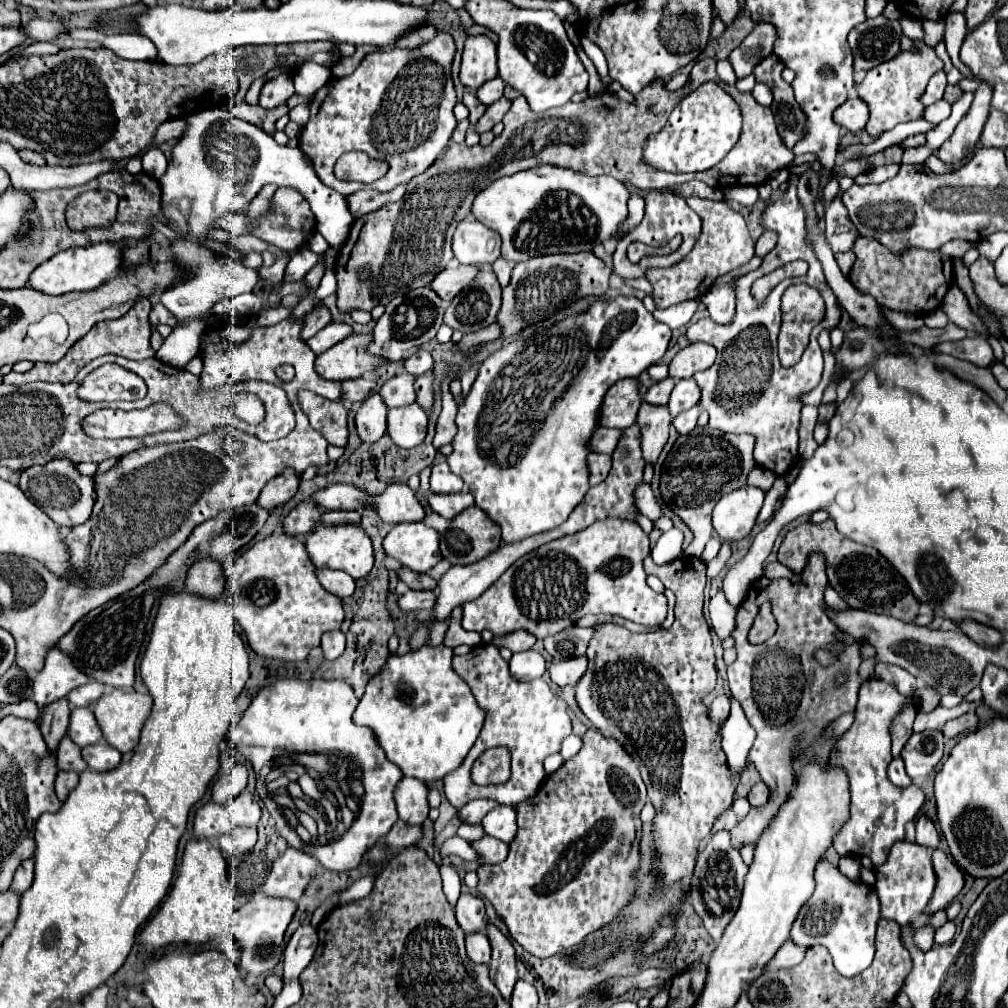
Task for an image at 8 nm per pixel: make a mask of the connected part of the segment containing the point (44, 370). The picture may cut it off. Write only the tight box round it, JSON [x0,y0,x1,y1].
[4,296,156,386]

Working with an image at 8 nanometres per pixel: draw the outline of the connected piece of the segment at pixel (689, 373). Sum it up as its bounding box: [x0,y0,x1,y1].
[670,342,716,378]

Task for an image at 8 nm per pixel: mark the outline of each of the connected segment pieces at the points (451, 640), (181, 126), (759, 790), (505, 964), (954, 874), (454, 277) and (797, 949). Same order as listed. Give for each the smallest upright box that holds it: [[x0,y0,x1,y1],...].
[[444,608,482,648],[154,118,188,144],[748,782,770,806],[486,922,518,1000],[928,848,964,912],[432,266,478,302],[766,938,808,970]]

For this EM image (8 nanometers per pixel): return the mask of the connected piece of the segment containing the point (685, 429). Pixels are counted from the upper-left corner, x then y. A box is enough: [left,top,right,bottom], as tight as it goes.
[672,406,698,434]

